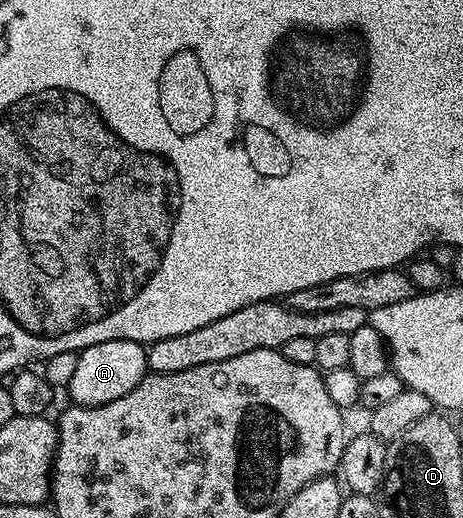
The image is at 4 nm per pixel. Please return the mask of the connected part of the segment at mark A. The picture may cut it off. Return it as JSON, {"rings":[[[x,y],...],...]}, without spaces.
{"rings":[[[109,340],[96,342],[92,346],[78,352],[76,371],[68,389],[75,405],[83,408],[104,406],[108,402],[116,402],[116,398],[124,398],[128,390],[136,390],[140,382],[148,374],[146,367],[146,348],[131,340]]]}

